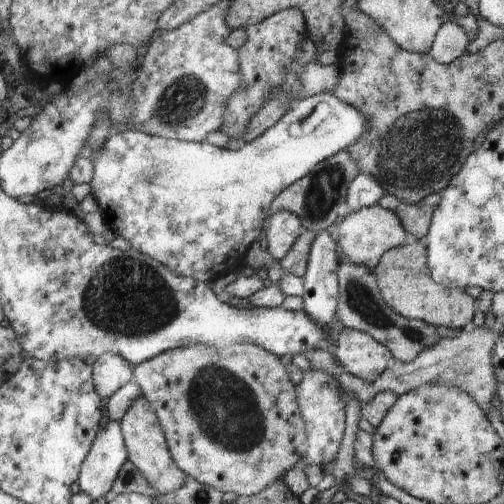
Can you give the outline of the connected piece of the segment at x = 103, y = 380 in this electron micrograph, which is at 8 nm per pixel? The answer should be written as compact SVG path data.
M104 353L92 365L98 396L110 398L118 389L134 381L132 368L120 355Z

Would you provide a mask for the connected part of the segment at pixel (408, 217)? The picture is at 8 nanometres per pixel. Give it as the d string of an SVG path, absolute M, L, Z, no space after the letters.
M434 193L423 198L422 201L415 205L402 202L390 205L399 215L409 236L411 238L422 238L422 236L427 236L430 232L432 215L441 200L441 196Z

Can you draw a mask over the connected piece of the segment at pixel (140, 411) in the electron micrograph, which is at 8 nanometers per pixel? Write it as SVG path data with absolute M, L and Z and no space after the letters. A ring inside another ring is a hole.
M142 394L136 397L126 416L120 422L122 426L123 438L126 440L127 453L130 455L136 468L147 478L150 490L156 494L172 492L184 484L186 476L180 470L175 459L171 457L170 447L167 445L166 432L164 432L159 417L154 411L151 402Z

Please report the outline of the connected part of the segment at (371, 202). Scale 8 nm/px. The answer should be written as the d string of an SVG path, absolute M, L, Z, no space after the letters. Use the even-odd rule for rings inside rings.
M359 173L350 184L347 193L349 214L355 213L361 208L371 207L387 203L383 187L374 176L366 173Z

